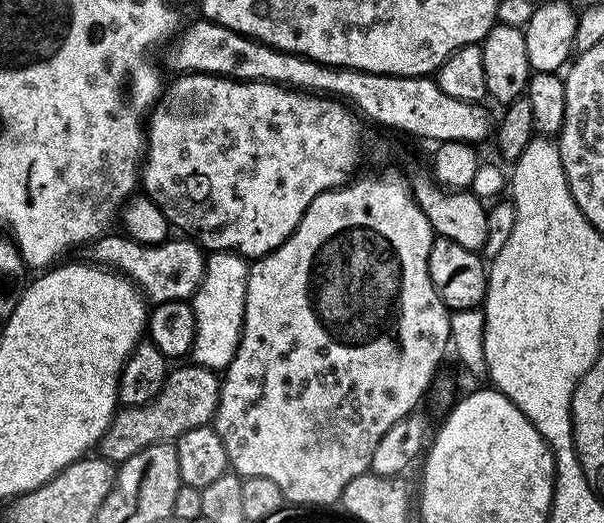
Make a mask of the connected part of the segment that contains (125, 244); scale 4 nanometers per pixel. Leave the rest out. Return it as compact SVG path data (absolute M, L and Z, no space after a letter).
M108 233L95 240L86 248L86 258L96 267L106 267L108 271L117 271L135 284L143 293L148 304L165 301L190 301L195 296L201 281L205 277L207 255L190 237L168 237L161 243L139 243L126 233Z

